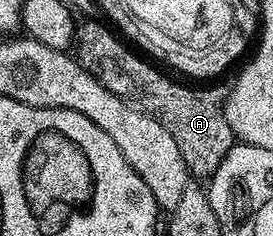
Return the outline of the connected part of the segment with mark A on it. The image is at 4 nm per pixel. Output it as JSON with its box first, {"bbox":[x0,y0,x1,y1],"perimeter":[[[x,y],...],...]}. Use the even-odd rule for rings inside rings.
{"bbox":[76,21,236,179],"perimeter":[[[86,21],[83,25],[81,22],[77,26],[76,56],[78,62],[93,77],[100,79],[100,83],[104,83],[104,87],[108,87],[108,91],[112,91],[121,97],[134,97],[134,101],[142,101],[142,105],[150,105],[150,109],[154,109],[154,113],[158,113],[158,117],[162,117],[164,124],[170,125],[170,129],[174,129],[174,137],[178,137],[178,141],[182,141],[184,163],[195,178],[209,179],[214,176],[224,159],[224,155],[228,155],[228,151],[236,144],[234,132],[226,118],[225,103],[228,93],[225,88],[222,90],[218,83],[214,83],[211,84],[214,85],[211,89],[197,89],[194,86],[197,84],[183,83],[171,76],[169,72],[166,72],[167,74],[161,73],[156,66],[149,65],[142,57],[137,57],[116,34],[109,33],[98,21]]]}

